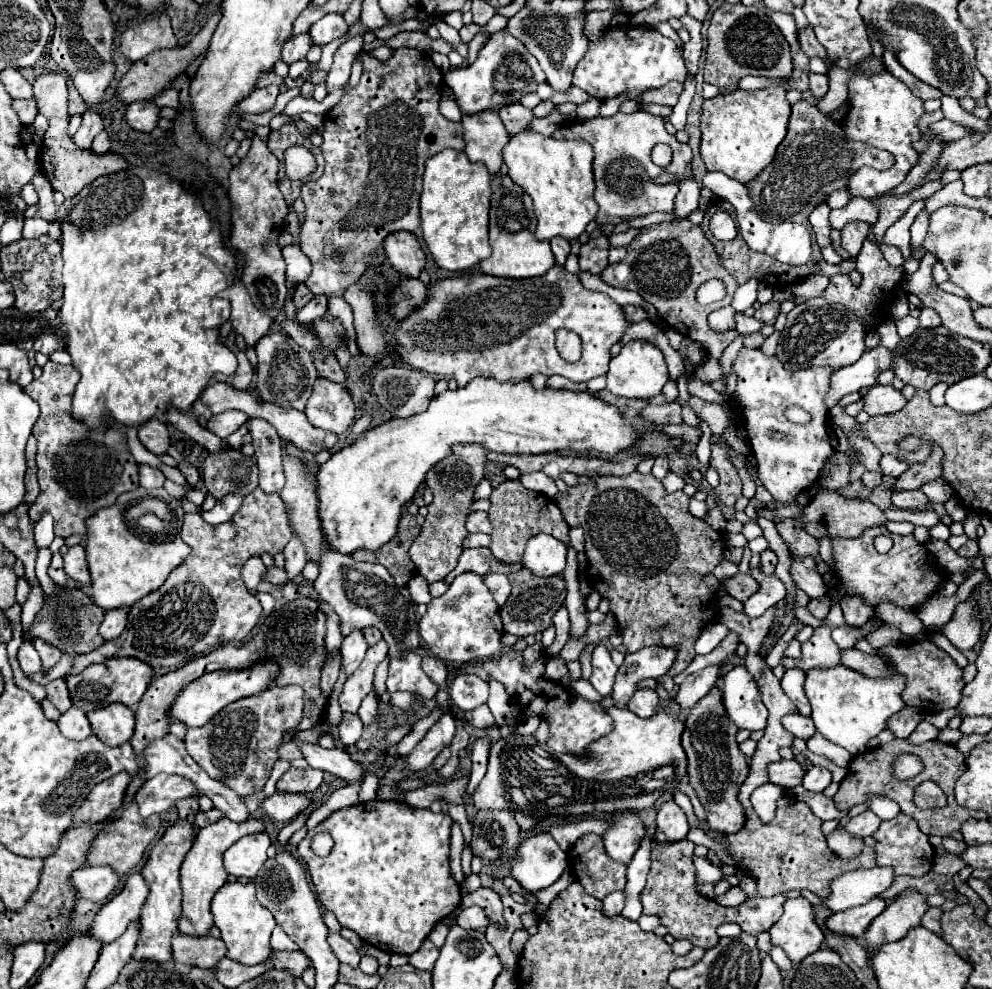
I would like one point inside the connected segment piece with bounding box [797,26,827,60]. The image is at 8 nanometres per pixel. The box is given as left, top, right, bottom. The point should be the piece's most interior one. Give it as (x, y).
(809, 45)

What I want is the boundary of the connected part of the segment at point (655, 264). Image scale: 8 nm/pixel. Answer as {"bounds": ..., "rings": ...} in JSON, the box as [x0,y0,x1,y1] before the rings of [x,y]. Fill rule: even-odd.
{"bounds":[601,218,739,382],"rings":[[[687,218],[675,220],[675,222],[653,224],[653,226],[641,228],[639,234],[641,236],[637,236],[637,238],[645,238],[645,242],[633,242],[633,244],[639,244],[639,248],[643,248],[643,250],[629,252],[629,256],[619,264],[609,264],[601,272],[601,280],[605,284],[617,286],[617,288],[627,288],[627,290],[639,292],[647,302],[651,302],[657,308],[661,318],[671,328],[675,328],[683,336],[691,336],[695,342],[699,342],[707,350],[707,360],[695,368],[693,376],[697,376],[703,382],[719,380],[723,374],[723,370],[719,366],[719,358],[721,358],[723,350],[737,338],[737,332],[735,330],[729,330],[729,332],[711,330],[707,324],[707,316],[711,310],[731,304],[733,294],[739,286],[735,276],[721,266],[719,254],[717,254],[715,246],[709,242],[709,238],[705,236],[705,232],[701,230],[701,226],[689,222]],[[707,278],[719,278],[727,284],[727,296],[721,304],[713,304],[713,306],[697,304],[695,292]]]}

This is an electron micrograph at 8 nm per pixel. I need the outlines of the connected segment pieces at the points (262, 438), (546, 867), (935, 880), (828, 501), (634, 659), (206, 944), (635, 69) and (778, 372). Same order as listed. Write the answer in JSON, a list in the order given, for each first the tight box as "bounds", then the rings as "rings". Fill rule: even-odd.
[{"bounds":[247,418,285,492],"rings":[[[249,418],[247,428],[253,436],[253,448],[259,466],[259,488],[265,492],[281,492],[285,486],[285,472],[281,438],[277,436],[277,430],[261,418]]]},{"bounds":[511,834,567,892],"rings":[[[531,834],[517,848],[511,876],[529,892],[555,884],[567,870],[567,856],[549,834]]]},{"bounds":[879,856,963,900],"rings":[[[937,856],[933,862],[933,868],[919,878],[913,876],[897,876],[889,890],[885,890],[879,898],[893,900],[907,888],[915,888],[923,894],[943,894],[953,892],[953,876],[963,868],[963,860],[957,856]]]},{"bounds":[795,488,887,538],"rings":[[[825,488],[823,492],[817,492],[813,496],[813,500],[809,502],[807,510],[803,510],[803,514],[799,514],[795,518],[797,522],[803,524],[803,530],[815,538],[859,538],[867,528],[873,526],[885,526],[887,518],[885,512],[875,506],[871,500],[863,500],[863,498],[847,498],[841,496],[837,490]]]},{"bounds":[611,646,675,706],"rings":[[[651,646],[643,648],[637,654],[625,656],[625,662],[621,664],[621,670],[615,676],[615,686],[611,692],[611,698],[625,706],[631,696],[637,690],[637,684],[645,678],[661,678],[675,660],[675,650],[665,646]]]},{"bounds":[173,934,227,968],"rings":[[[175,934],[173,938],[173,956],[175,960],[199,966],[199,968],[213,968],[221,958],[225,958],[227,946],[221,938],[205,936],[205,938],[189,938]]]},{"bounds":[573,24,687,100],"rings":[[[623,24],[607,28],[603,40],[589,46],[589,52],[573,72],[573,84],[601,100],[615,98],[623,92],[631,100],[637,100],[643,90],[659,88],[671,80],[683,82],[685,74],[687,68],[673,40],[663,38],[657,30],[631,28],[631,24]]]},{"bounds":[733,348,835,504],"rings":[[[741,348],[739,358],[735,360],[735,374],[737,374],[737,388],[735,388],[733,404],[735,404],[735,410],[737,410],[737,424],[743,426],[743,430],[747,432],[747,438],[749,438],[749,442],[751,442],[753,456],[757,458],[759,480],[761,480],[761,484],[771,492],[773,500],[777,500],[777,502],[781,502],[781,504],[791,504],[791,502],[795,502],[795,496],[797,496],[799,492],[803,492],[803,490],[807,490],[807,488],[811,488],[811,486],[815,486],[815,484],[819,482],[819,474],[821,474],[825,462],[827,462],[827,460],[833,456],[833,452],[835,452],[833,446],[831,446],[831,434],[829,434],[829,422],[831,422],[831,420],[829,420],[829,410],[827,410],[827,406],[825,406],[825,396],[827,396],[827,392],[829,392],[829,378],[831,378],[831,374],[833,374],[833,370],[831,370],[831,368],[825,368],[825,366],[813,366],[813,368],[807,368],[807,370],[795,370],[795,372],[791,372],[791,370],[785,370],[785,368],[783,368],[783,364],[779,362],[777,356],[767,356],[761,348]],[[789,406],[801,406],[805,412],[811,414],[811,420],[809,420],[807,424],[793,424],[793,422],[785,416],[785,410],[787,410]],[[771,432],[781,432],[781,434],[785,434],[785,438],[783,438],[783,440],[775,440],[775,438],[771,436]]]}]

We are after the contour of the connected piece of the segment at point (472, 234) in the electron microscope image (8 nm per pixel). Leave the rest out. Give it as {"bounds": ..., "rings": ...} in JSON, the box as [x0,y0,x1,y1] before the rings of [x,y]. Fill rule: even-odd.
{"bounds":[421,150,491,270],"rings":[[[443,150],[427,160],[421,192],[423,240],[435,262],[445,270],[467,270],[491,256],[487,242],[491,174],[485,164],[469,162],[465,152]]]}

